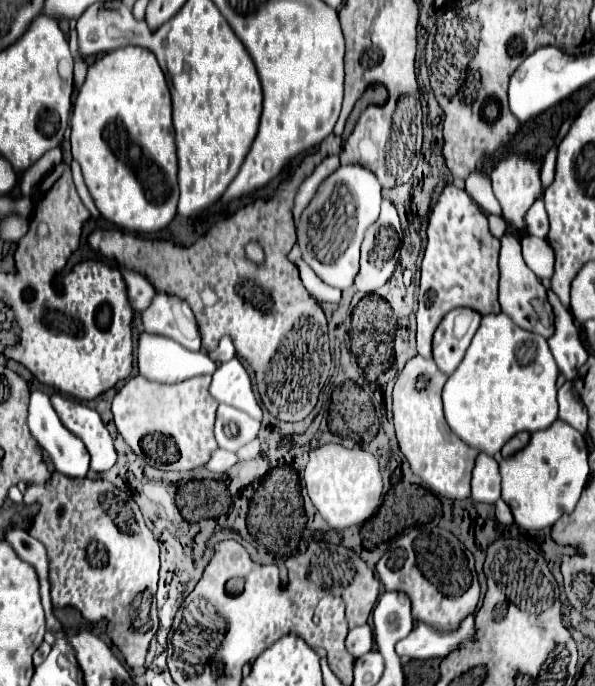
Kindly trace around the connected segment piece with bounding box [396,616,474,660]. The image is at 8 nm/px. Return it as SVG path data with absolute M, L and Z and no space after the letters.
M468 616L460 624L460 630L454 630L452 634L440 634L430 626L416 624L410 636L396 644L396 652L398 656L410 656L416 660L444 658L448 652L456 650L462 642L472 638L474 638L474 616Z

